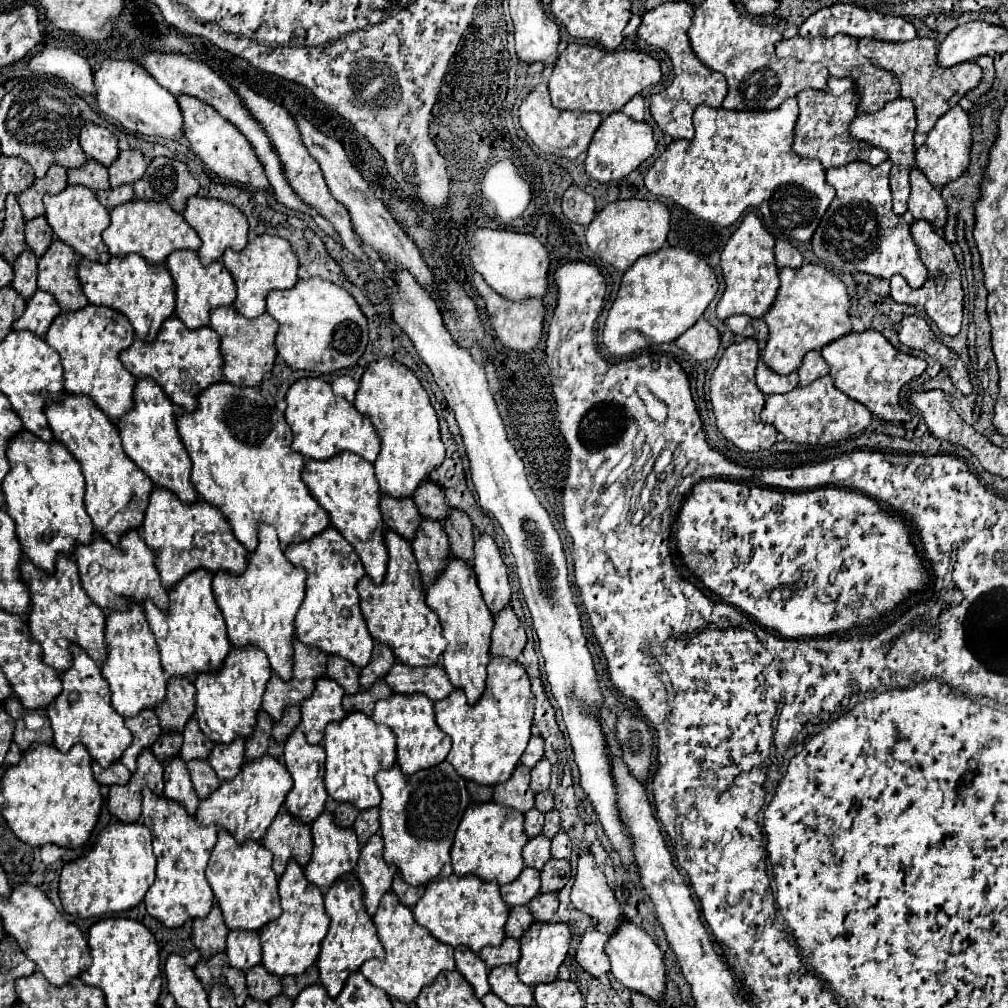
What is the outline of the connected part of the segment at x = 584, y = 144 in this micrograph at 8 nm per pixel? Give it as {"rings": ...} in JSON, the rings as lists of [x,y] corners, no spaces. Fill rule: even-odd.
{"rings":[[[538,84],[520,104],[520,126],[526,132],[526,136],[546,154],[554,154],[554,156],[564,156],[568,160],[578,158],[582,152],[586,152],[592,134],[596,132],[596,128],[602,122],[602,116],[596,112],[562,112],[556,110],[550,104],[548,98],[548,86],[546,84]]]}

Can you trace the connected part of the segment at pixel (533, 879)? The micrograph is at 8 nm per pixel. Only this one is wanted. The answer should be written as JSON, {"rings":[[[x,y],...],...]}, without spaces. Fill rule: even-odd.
{"rings":[[[524,868],[514,882],[502,884],[500,892],[508,906],[526,906],[540,892],[540,872],[536,868]]]}

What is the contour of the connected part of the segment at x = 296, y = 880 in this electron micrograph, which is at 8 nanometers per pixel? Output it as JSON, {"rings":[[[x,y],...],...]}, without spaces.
{"rings":[[[294,860],[288,862],[280,876],[278,892],[282,896],[282,914],[260,930],[262,964],[276,976],[296,976],[316,962],[320,944],[328,932],[328,914],[324,910],[322,890],[306,880],[300,864]]]}

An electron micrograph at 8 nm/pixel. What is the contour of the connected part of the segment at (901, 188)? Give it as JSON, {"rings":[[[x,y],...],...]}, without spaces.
{"rings":[[[898,98],[886,104],[882,110],[874,114],[858,114],[852,124],[850,124],[850,134],[858,140],[864,140],[888,154],[892,160],[892,170],[890,170],[890,190],[894,196],[894,212],[902,216],[906,212],[906,202],[910,196],[910,184],[908,184],[908,172],[914,166],[914,128],[916,128],[916,114],[914,114],[914,104],[910,100]]]}

